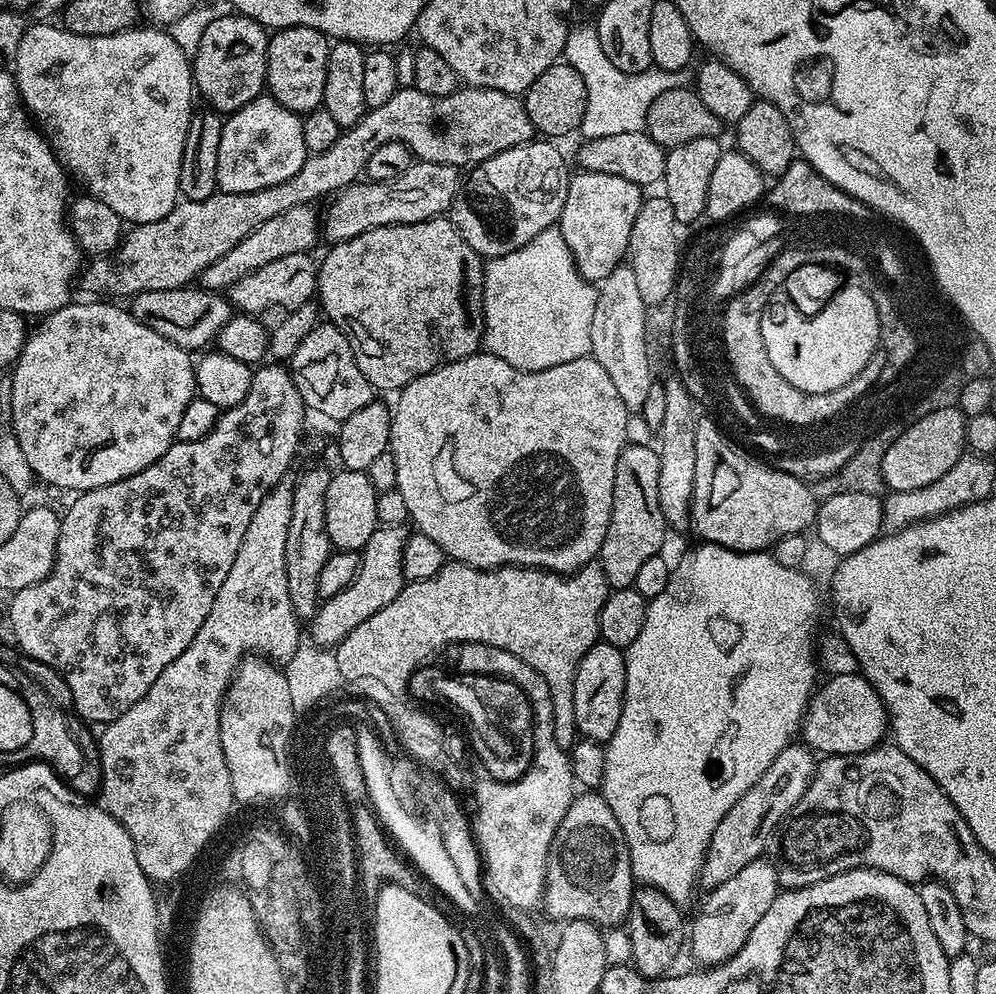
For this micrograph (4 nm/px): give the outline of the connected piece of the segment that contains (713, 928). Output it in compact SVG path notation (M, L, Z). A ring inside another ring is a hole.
M761 858L742 866L742 870L738 870L738 874L734 874L734 878L726 878L726 882L722 882L705 895L708 897L705 898L704 905L701 906L700 913L696 916L696 921L693 924L691 921L690 924L692 956L698 963L721 963L720 965L723 965L731 960L734 954L738 954L738 950L742 950L746 938L750 938L750 930L754 930L754 926L758 926L762 914L766 914L766 910L770 910L770 906L778 895L778 868L775 863L767 864L766 861L767 859Z

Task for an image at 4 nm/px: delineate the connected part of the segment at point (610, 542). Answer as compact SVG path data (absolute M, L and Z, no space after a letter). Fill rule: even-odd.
M629 443L618 458L618 470L614 474L614 502L612 503L612 521L606 530L606 538L600 547L598 562L606 574L613 589L631 588L638 578L638 570L646 558L657 555L664 544L664 535L670 532L658 502L658 474L660 473L660 454L655 447L647 448L644 444Z

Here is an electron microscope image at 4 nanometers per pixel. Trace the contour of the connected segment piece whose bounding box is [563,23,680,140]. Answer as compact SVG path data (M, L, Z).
M589 23L578 28L573 27L569 31L563 59L565 63L574 66L586 84L586 113L578 129L585 139L643 131L646 114L649 113L654 99L666 90L679 87L680 84L677 73L664 71L655 66L638 74L618 70L618 66L607 58L595 25Z

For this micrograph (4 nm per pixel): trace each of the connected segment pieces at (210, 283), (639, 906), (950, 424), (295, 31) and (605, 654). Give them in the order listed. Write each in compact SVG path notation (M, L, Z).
M299 204L282 214L278 218L270 218L270 222L262 222L234 250L222 254L218 262L214 262L209 268L200 273L198 280L208 290L227 290L240 281L246 274L266 266L266 262L274 262L278 258L286 258L286 254L298 254L299 252L311 253L312 247L318 240L318 212L312 204Z
M647 886L635 889L634 903L626 917L628 944L632 947L631 963L645 978L664 978L673 971L672 963L680 952L680 943L686 940L686 920L684 924L680 912L675 902L658 889Z
M959 407L934 410L909 424L894 438L882 458L881 474L888 492L909 492L938 482L965 455L966 417Z
M294 26L273 31L268 41L267 91L291 112L307 114L321 107L324 102L329 47L329 37L313 28Z
M598 642L590 650L586 650L582 662L578 662L578 670L574 674L574 718L576 719L576 731L581 737L607 742L612 739L614 730L618 730L618 722L622 718L624 691L626 690L626 662L624 658L625 653L621 649Z

